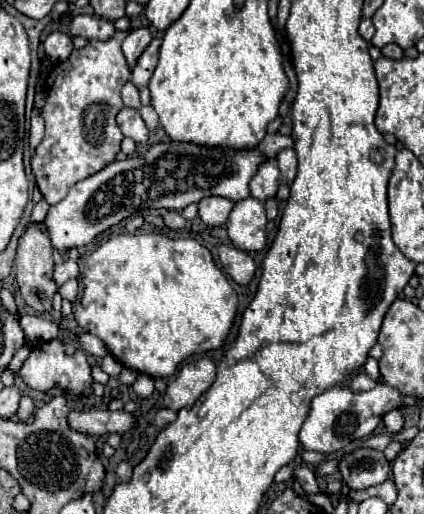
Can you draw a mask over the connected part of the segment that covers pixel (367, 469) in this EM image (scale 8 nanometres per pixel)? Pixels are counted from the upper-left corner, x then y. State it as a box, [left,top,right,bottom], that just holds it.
[339,448,389,490]

